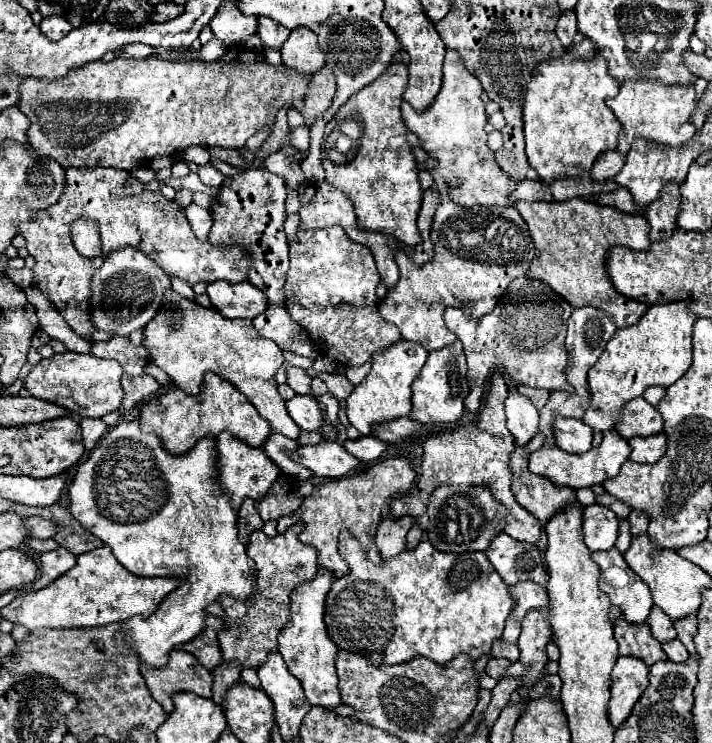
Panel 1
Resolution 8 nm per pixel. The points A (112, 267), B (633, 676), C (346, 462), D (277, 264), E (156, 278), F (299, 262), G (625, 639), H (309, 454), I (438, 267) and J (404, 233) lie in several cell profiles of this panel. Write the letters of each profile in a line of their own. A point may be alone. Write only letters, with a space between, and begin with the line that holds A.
A E
B
C H
D
F
G
I
J

